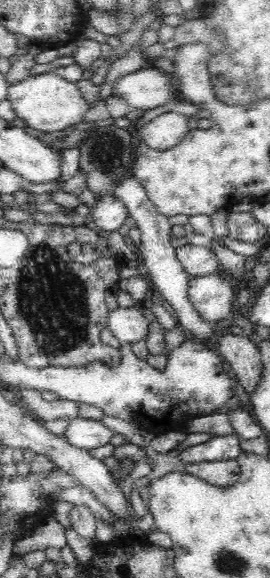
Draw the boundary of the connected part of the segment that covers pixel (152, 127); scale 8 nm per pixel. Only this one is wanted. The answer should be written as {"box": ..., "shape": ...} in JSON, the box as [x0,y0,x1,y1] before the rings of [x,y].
{"box":[139,112,189,151],"shape":[[[165,112],[145,125],[139,135],[145,145],[157,151],[165,151],[183,141],[189,132],[188,120],[189,116],[180,112]]]}

